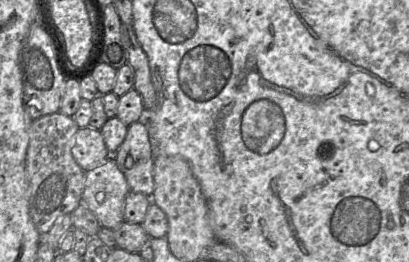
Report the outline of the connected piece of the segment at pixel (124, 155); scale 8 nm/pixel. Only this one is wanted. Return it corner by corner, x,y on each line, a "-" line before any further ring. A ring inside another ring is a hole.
140,120
129,125
123,143
111,155
124,174
130,192
151,198
154,191
154,147
145,122

